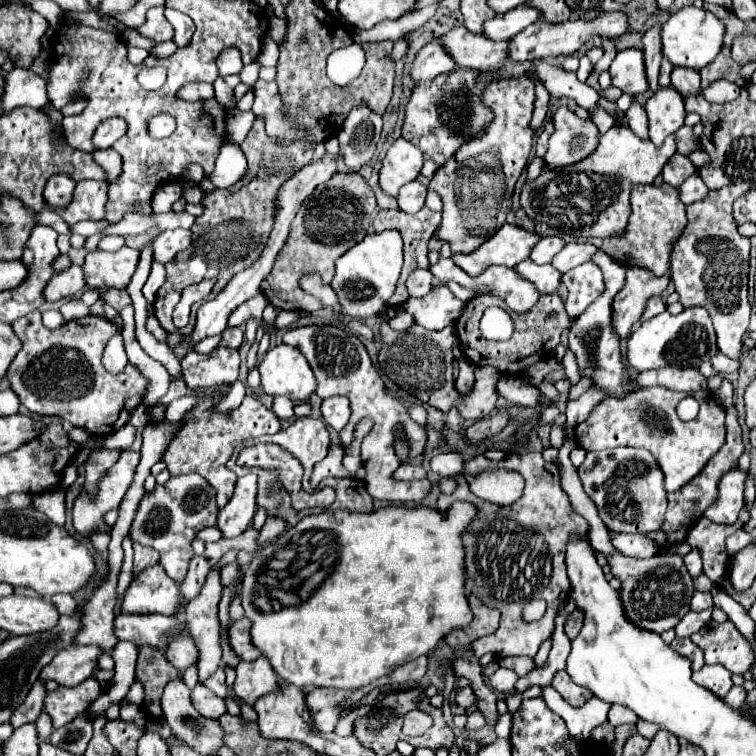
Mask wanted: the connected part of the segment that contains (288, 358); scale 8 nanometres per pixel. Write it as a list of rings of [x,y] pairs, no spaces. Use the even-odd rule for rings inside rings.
[[[285,343],[269,349],[259,363],[261,387],[269,395],[285,395],[291,401],[305,401],[317,389],[315,375],[305,355]]]

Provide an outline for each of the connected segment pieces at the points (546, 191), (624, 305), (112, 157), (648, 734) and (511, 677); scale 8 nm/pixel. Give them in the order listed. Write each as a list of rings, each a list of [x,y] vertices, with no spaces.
[[[615,123],[605,135],[599,137],[599,147],[593,155],[571,167],[561,167],[559,171],[543,171],[537,179],[523,185],[521,205],[527,217],[539,219],[573,237],[621,237],[631,215],[631,187],[635,183],[653,183],[675,153],[675,135],[669,135],[663,147],[657,149],[651,139],[639,139],[627,123]]]
[[[639,267],[627,269],[627,285],[623,287],[623,291],[619,291],[613,303],[615,331],[619,331],[621,339],[629,337],[631,325],[639,321],[651,295],[661,295],[669,281],[671,281],[669,273],[657,277],[647,269],[639,269]]]
[[[113,148],[93,151],[93,159],[107,171],[107,181],[113,181],[119,175],[119,171],[122,171],[122,158]]]
[[[639,718],[636,729],[639,734],[651,740],[658,731],[658,726],[654,723],[647,722]]]
[[[505,667],[497,669],[497,671],[489,677],[491,687],[493,687],[493,689],[497,689],[497,691],[501,691],[501,693],[511,693],[511,691],[515,689],[517,679],[519,679],[519,677],[517,677],[517,673],[515,673],[515,671],[511,671],[511,669],[505,669]]]

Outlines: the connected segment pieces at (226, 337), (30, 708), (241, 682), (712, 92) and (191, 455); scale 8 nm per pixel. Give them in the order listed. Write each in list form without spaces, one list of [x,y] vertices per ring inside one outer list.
[[[231,327],[231,329],[225,329],[221,333],[221,343],[219,347],[229,347],[229,349],[239,349],[243,343],[243,331],[241,327]]]
[[[37,679],[35,685],[31,687],[27,699],[17,707],[15,715],[11,717],[11,725],[13,725],[13,727],[21,727],[21,725],[25,725],[25,723],[35,721],[37,715],[41,713],[41,709],[43,709],[45,695],[47,695],[45,681],[43,681],[43,679]]]
[[[259,657],[257,661],[251,663],[241,661],[237,665],[237,679],[233,691],[249,705],[253,705],[261,695],[275,691],[277,685],[279,685],[279,677],[265,657]]]
[[[727,81],[715,83],[715,85],[709,87],[709,89],[703,89],[703,97],[705,97],[709,103],[727,103],[727,101],[737,99],[739,93],[741,93],[741,89],[739,89],[737,85],[727,83]]]
[[[245,397],[243,403],[235,411],[231,411],[227,415],[217,415],[217,413],[211,413],[213,403],[209,403],[209,401],[199,403],[195,409],[191,409],[183,417],[183,421],[181,421],[183,429],[177,431],[177,435],[173,437],[173,441],[169,443],[169,447],[163,455],[163,461],[167,463],[169,473],[181,475],[195,472],[203,475],[217,491],[217,507],[223,509],[225,503],[231,499],[235,481],[237,481],[237,475],[227,469],[227,461],[231,459],[235,447],[247,439],[255,439],[255,437],[261,437],[267,433],[277,433],[281,429],[281,421],[277,419],[277,415],[271,409],[267,409],[265,405],[263,407],[261,405],[263,403],[259,403],[253,397]]]

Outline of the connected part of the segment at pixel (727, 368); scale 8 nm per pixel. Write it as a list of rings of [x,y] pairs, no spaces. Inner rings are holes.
[[[717,353],[715,355],[715,359],[711,359],[711,365],[715,367],[715,371],[719,371],[719,373],[735,373],[735,371],[739,371],[739,361],[737,359],[729,359],[729,357],[725,357],[723,353]]]

